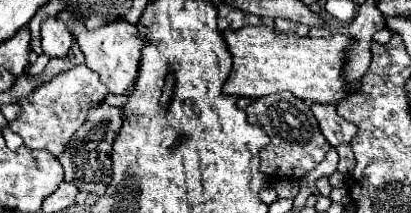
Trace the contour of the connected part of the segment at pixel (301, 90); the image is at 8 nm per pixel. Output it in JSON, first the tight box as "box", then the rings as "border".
{"box":[222,27,350,103],"border":[[[242,27],[238,31],[222,31],[222,37],[226,41],[226,47],[230,49],[232,55],[232,71],[222,87],[224,95],[236,95],[236,97],[250,97],[258,99],[270,93],[280,93],[280,91],[290,91],[302,101],[308,103],[334,103],[334,95],[342,91],[342,79],[338,79],[338,73],[342,71],[342,47],[350,43],[348,35],[332,35],[328,39],[310,39],[310,37],[298,37],[296,33],[280,33],[274,27]]]}

